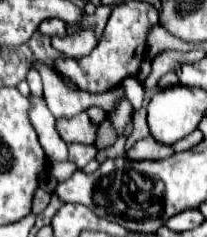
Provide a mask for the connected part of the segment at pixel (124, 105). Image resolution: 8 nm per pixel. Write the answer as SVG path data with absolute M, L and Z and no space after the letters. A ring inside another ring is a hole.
M121 98L117 107L107 115L107 119L115 127L117 134L122 135L125 126L131 122L131 116L133 116L131 104L125 98Z

